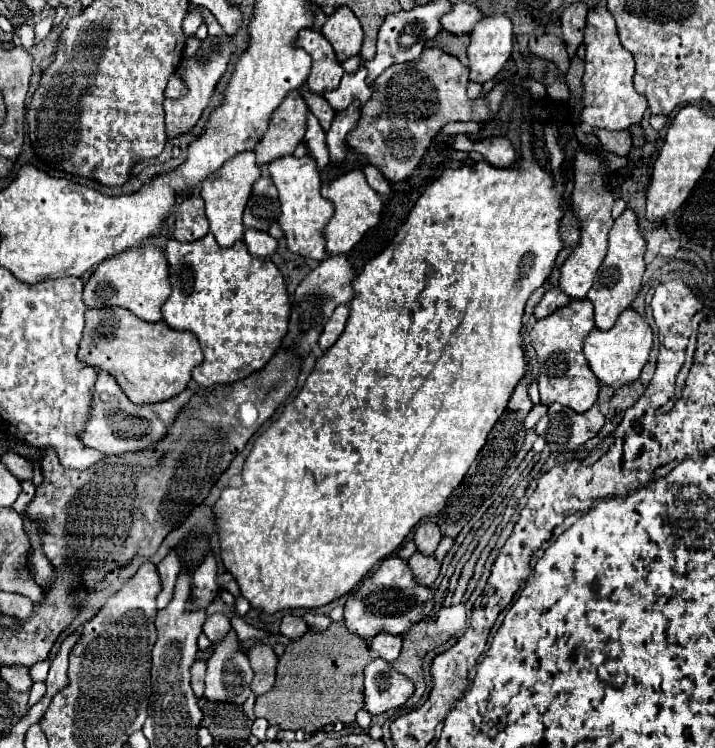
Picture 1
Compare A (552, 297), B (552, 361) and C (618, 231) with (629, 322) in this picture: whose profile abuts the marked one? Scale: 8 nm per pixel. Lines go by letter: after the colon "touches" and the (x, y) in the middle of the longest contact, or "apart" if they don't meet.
A: apart
B: touches (587, 360)
C: touches (614, 323)

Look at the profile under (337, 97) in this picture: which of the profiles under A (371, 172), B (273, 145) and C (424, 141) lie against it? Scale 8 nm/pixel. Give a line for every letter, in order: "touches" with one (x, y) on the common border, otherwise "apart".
A: apart
B: apart
C: touches (371, 97)

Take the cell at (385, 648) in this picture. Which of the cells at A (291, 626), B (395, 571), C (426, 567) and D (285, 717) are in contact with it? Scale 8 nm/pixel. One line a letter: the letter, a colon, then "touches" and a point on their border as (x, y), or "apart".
A: apart
B: touches (386, 631)
C: apart
D: touches (372, 649)

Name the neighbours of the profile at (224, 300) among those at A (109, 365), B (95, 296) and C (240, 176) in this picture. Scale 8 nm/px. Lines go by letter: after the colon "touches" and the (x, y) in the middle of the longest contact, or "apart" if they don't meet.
A: touches (197, 341)
B: touches (169, 284)
C: touches (222, 245)

